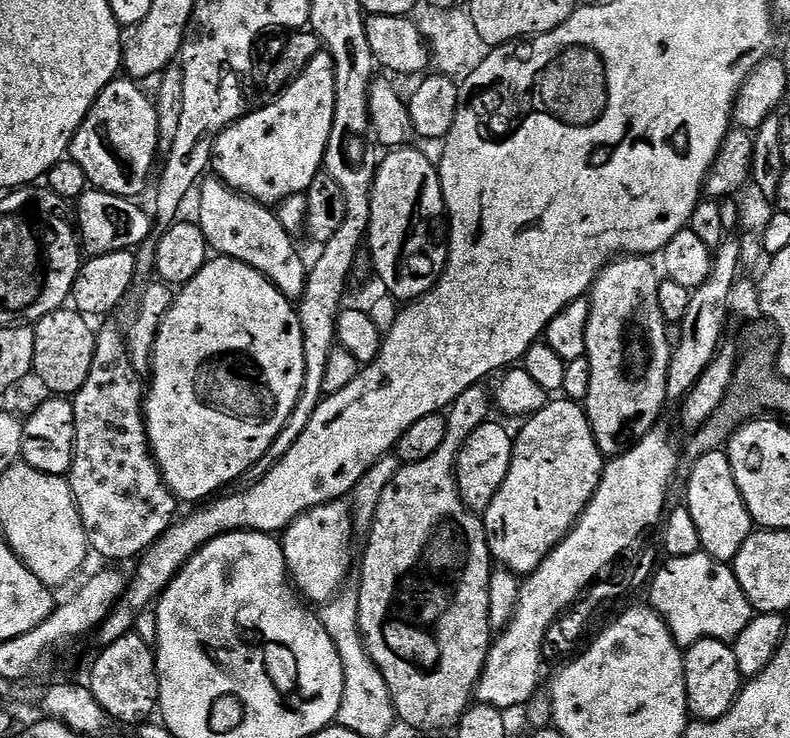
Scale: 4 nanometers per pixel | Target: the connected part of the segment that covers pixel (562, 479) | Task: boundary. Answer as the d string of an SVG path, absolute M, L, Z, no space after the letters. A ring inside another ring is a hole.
M553 399L542 410L527 417L523 421L524 429L515 433L512 462L506 474L506 482L502 482L495 500L482 516L484 527L488 529L493 557L499 563L501 560L505 569L517 574L535 572L537 566L564 541L584 513L584 507L592 501L592 495L604 477L606 457L594 438L588 413L575 400L559 399Z

